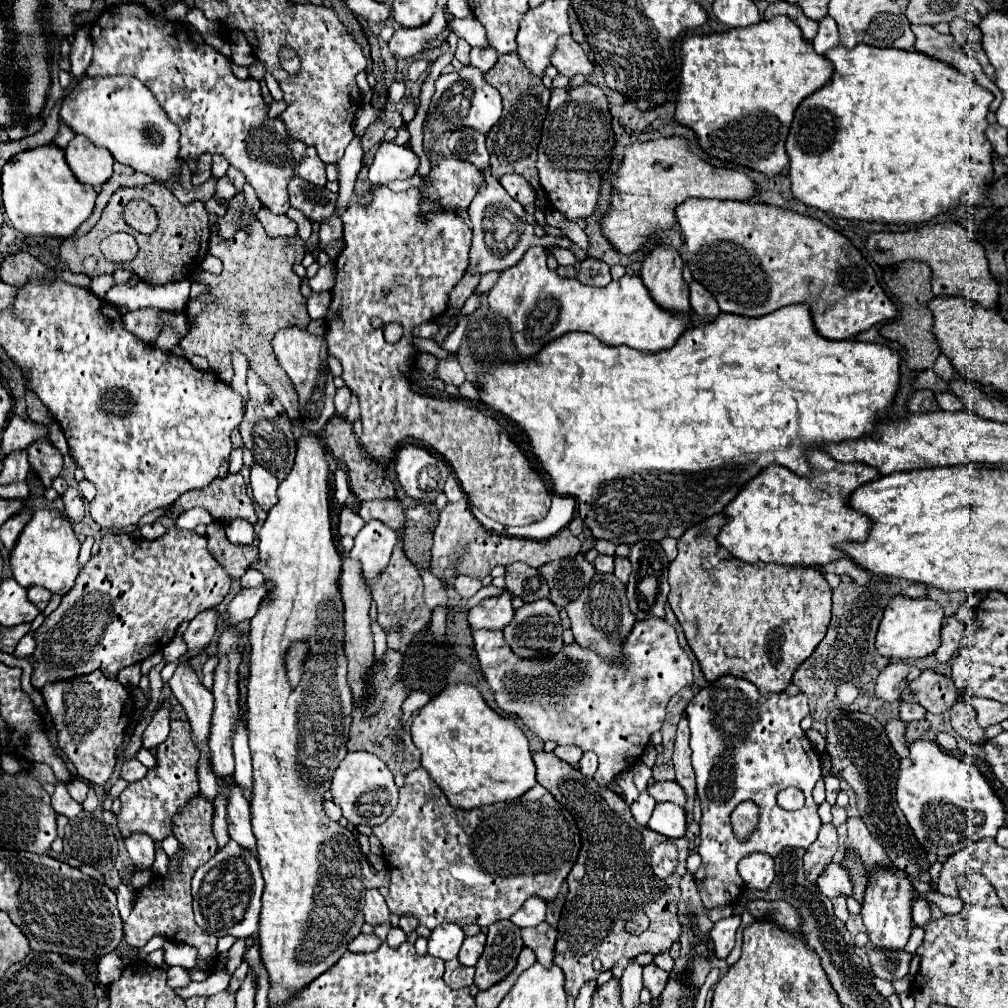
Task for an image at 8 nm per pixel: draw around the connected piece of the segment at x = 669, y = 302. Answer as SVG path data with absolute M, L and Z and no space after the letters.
M654 244L644 258L640 276L648 286L652 298L668 312L690 312L688 284L682 278L684 262L676 248Z

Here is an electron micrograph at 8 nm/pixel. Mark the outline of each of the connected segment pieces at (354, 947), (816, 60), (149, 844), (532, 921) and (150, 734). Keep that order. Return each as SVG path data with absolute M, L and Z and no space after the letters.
M358 934L350 944L348 950L354 954L366 954L366 952L374 952L380 948L380 938L376 934Z
M774 2L766 8L764 20L758 22L756 26L730 28L728 32L722 34L684 36L680 48L682 70L680 70L674 120L694 130L698 138L698 146L712 158L746 166L750 170L762 172L768 178L784 174L788 166L788 154L784 142L790 130L790 122L794 118L794 110L806 96L822 88L832 76L830 74L832 64L824 56L816 54L810 44L816 32L818 32L818 22L806 18L804 12L798 10L794 4Z
M134 832L134 836L128 836L126 840L126 850L136 866L150 868L154 862L154 842L150 836L144 836L142 832Z
M528 898L524 906L514 916L510 916L510 922L514 922L520 928L530 928L542 924L544 918L546 918L546 902L540 898Z
M162 706L154 714L146 732L142 734L142 748L146 748L146 750L156 748L158 744L162 744L168 738L168 732L170 732L170 710L168 710L168 706Z

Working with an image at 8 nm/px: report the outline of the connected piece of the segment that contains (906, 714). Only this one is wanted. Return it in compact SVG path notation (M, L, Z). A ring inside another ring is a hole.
M900 702L900 720L902 722L912 722L912 720L922 720L926 716L926 710L918 704L910 704L910 702Z

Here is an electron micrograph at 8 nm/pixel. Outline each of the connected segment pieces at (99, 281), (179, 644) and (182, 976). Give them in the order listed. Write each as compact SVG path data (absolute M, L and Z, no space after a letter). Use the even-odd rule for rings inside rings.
M104 274L104 276L96 276L96 278L92 278L92 282L90 282L90 290L92 290L98 298L102 298L104 292L110 290L114 284L116 284L114 278L112 278L110 274Z
M174 636L172 642L162 650L162 654L164 654L164 660L166 660L166 662L174 662L176 658L184 656L186 650L188 650L188 648L186 648L184 638L182 638L182 636Z
M172 966L172 968L168 970L168 986L170 986L170 988L186 986L186 984L190 982L190 974L192 973L193 969L191 972L186 972L186 970L180 968L180 966Z

